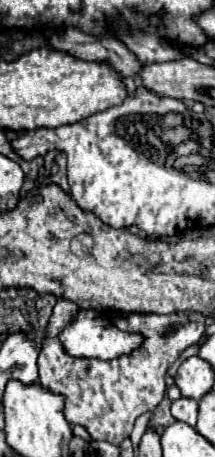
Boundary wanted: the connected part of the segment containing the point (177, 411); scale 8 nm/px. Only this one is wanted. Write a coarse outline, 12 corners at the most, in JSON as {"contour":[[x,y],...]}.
{"contour":[[192,398],[172,402],[172,416],[196,426],[198,402]]}

